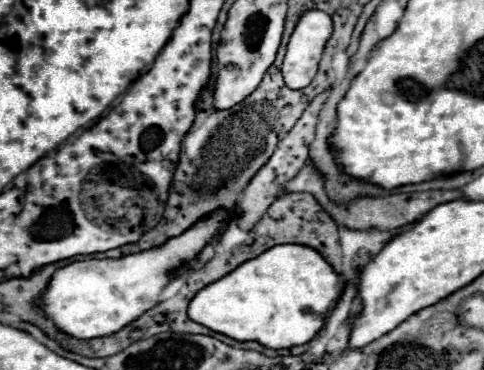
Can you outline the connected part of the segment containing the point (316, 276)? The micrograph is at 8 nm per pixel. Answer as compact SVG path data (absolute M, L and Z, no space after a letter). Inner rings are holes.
M278 245L258 255L258 259L250 259L250 263L242 263L242 267L218 279L218 283L210 283L210 287L198 291L188 305L188 315L196 323L236 341L258 341L268 349L290 349L308 343L322 329L324 317L334 307L338 295L340 277L318 251L298 245Z

